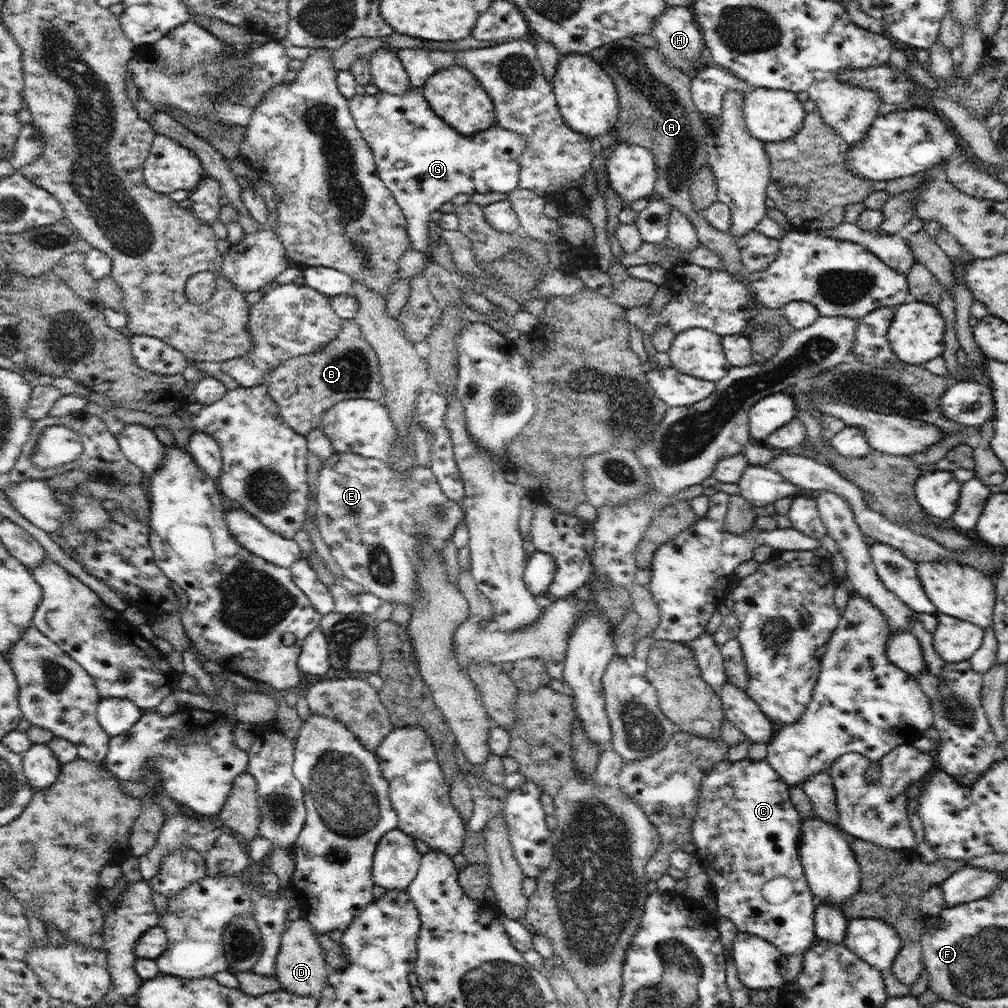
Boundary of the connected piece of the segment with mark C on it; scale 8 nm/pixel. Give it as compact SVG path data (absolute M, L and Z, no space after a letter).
M749 759L740 760L737 762L727 762L724 760L718 765L714 766L714 771L710 772L709 776L705 777L702 787L700 788L698 803L698 812L694 816L692 822L692 843L696 845L694 856L697 857L698 862L706 871L709 882L713 886L715 892L715 899L717 902L717 910L715 915L722 915L734 922L739 932L747 932L756 936L761 936L774 947L782 951L786 956L807 950L817 940L815 932L814 911L818 903L814 893L808 886L806 877L804 876L804 868L799 862L799 841L800 841L800 827L802 827L802 818L798 811L794 808L790 800L789 785L773 770L768 762L752 761Z

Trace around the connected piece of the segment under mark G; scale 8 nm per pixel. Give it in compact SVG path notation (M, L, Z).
M412 86L404 96L380 93L375 99L370 99L366 95L356 94L349 100L349 107L362 138L373 152L380 180L390 190L400 210L406 216L407 233L414 251L427 252L433 238L428 226L430 213L438 210L445 202L450 202L457 194L509 193L518 188L520 183L518 157L526 151L528 145L528 140L518 132L506 130L494 123L484 132L478 132L474 136L464 136L436 116L422 90Z

